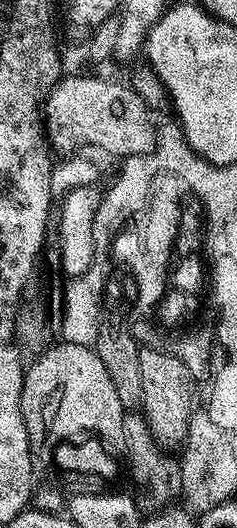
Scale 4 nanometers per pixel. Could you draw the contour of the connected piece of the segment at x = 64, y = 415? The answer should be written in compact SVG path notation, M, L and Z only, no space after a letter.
M63 341L57 345L47 345L41 351L43 354L25 367L22 376L20 408L31 455L37 461L39 458L49 463L60 443L77 439L77 434L82 433L97 439L107 455L117 455L124 448L123 423L127 411L120 404L120 396L116 396L116 388L104 363L96 356L93 346Z

